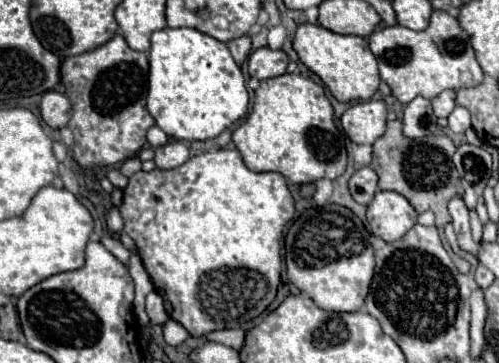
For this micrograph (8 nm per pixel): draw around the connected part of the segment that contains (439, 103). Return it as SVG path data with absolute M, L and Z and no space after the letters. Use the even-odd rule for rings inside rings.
M443 91L435 99L431 99L431 105L437 117L449 117L455 109L455 91Z

